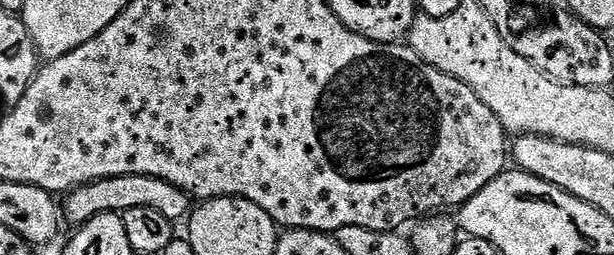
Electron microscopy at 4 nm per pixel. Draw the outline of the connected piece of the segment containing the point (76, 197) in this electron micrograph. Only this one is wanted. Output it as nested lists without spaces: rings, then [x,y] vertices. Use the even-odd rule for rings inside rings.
[[[124,175],[123,177],[111,177],[100,179],[94,183],[87,183],[84,187],[74,187],[63,199],[63,215],[73,225],[85,223],[91,217],[99,213],[111,213],[116,211],[124,213],[131,209],[146,207],[155,209],[155,213],[163,213],[170,221],[184,220],[191,211],[191,197],[183,189],[171,185],[157,177],[146,175]]]

